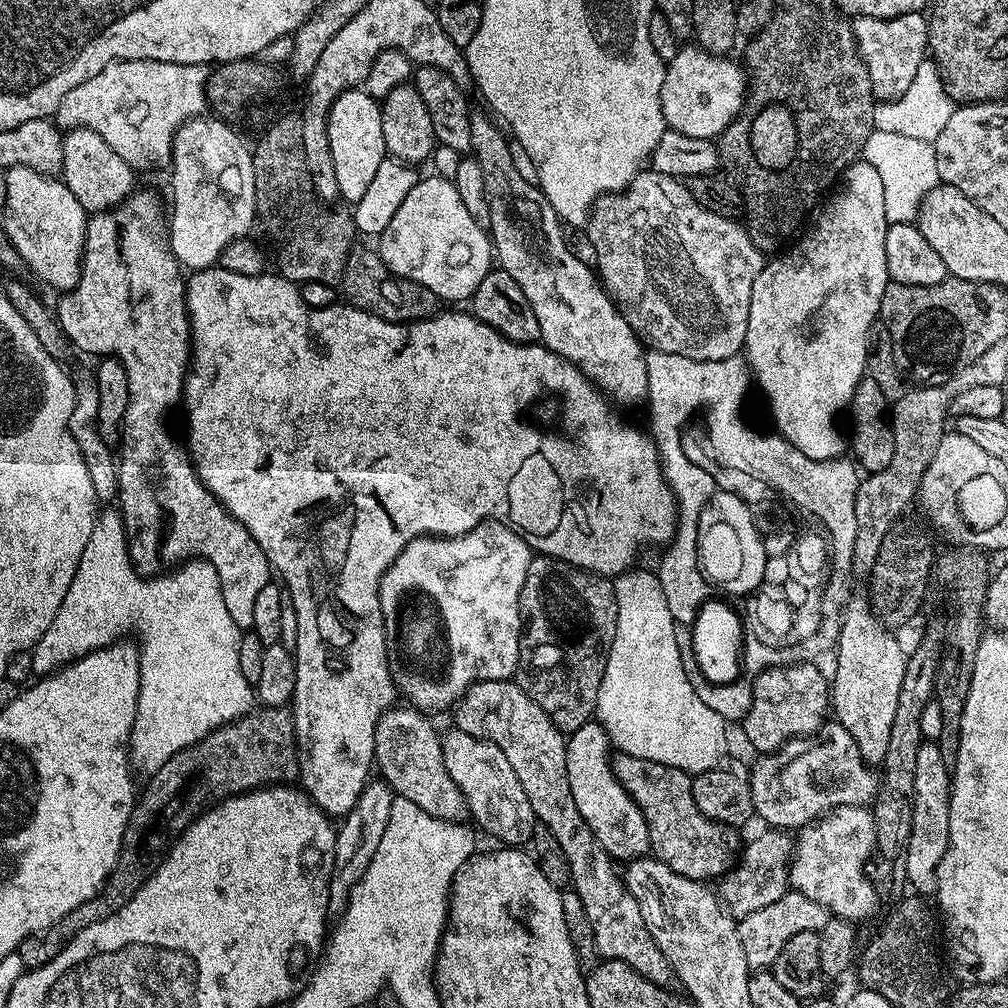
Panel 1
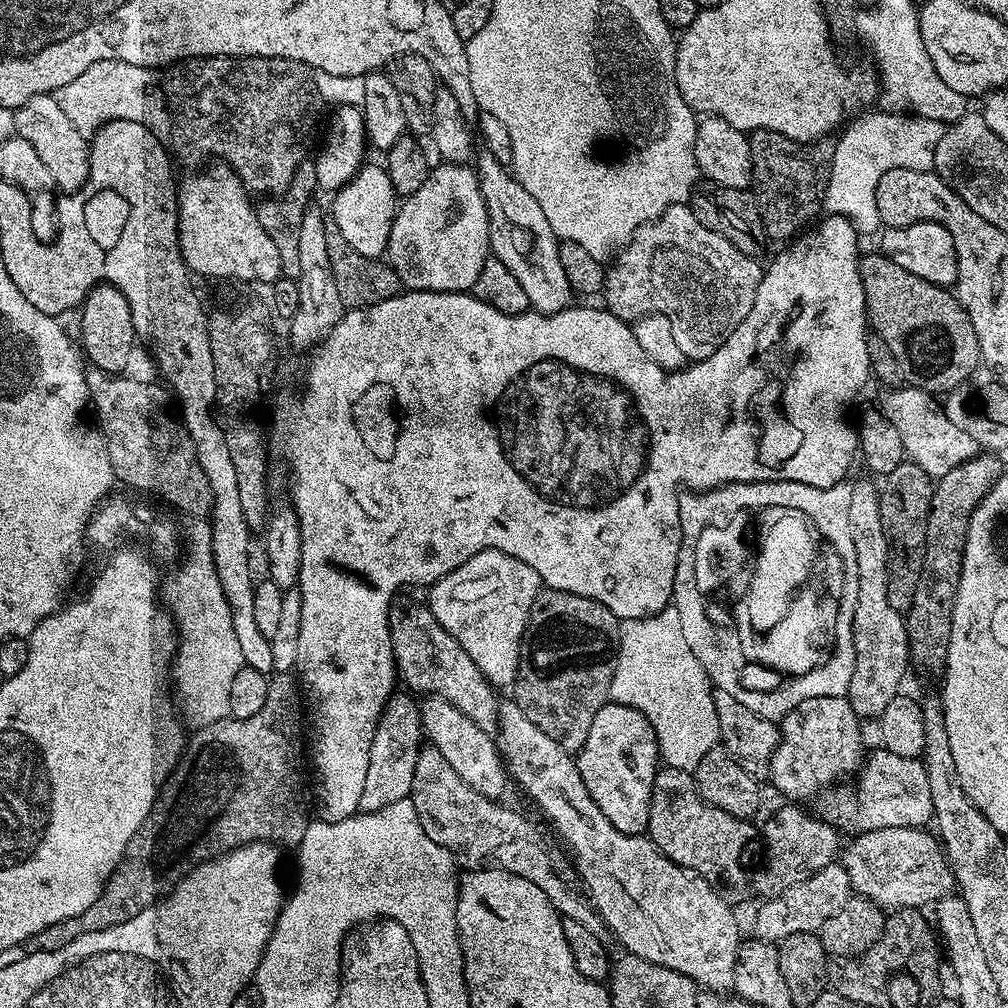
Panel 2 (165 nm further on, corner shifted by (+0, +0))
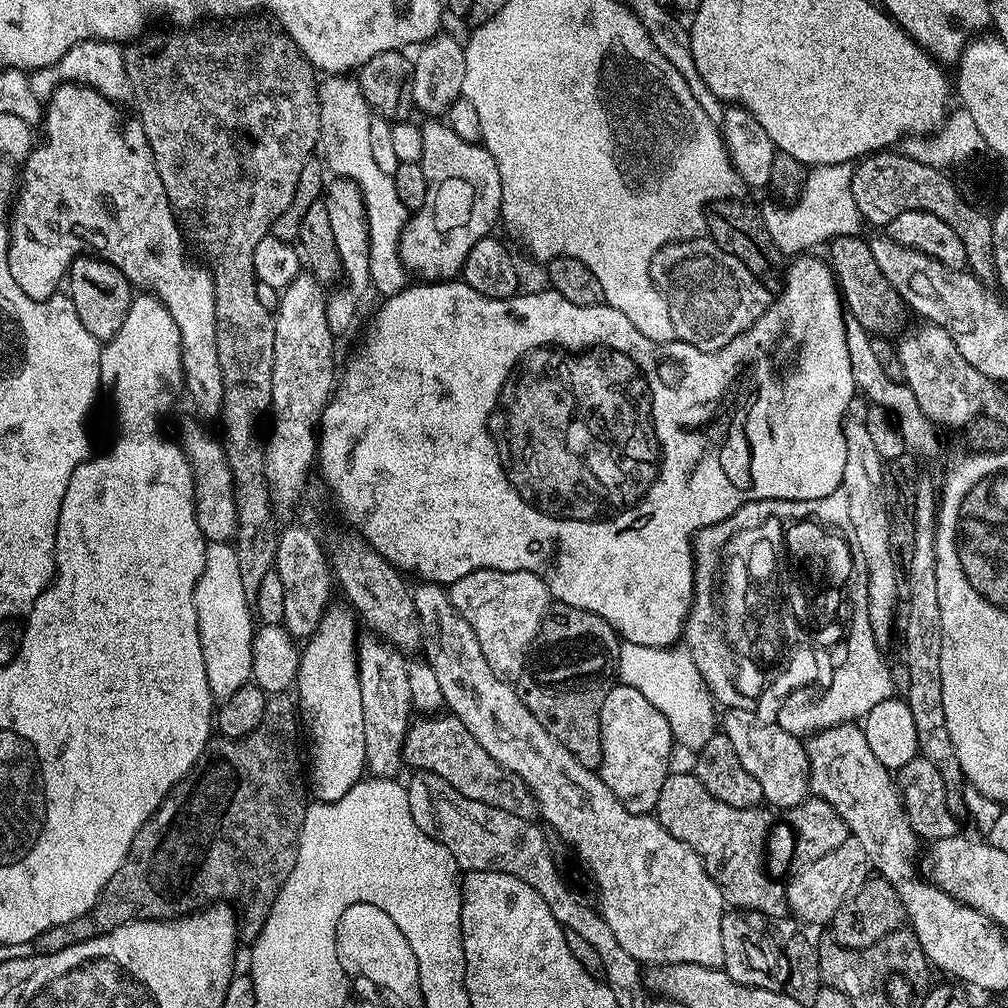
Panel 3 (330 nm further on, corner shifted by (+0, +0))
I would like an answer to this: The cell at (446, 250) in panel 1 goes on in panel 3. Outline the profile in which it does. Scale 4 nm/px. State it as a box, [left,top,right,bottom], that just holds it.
[400,122,502,282]

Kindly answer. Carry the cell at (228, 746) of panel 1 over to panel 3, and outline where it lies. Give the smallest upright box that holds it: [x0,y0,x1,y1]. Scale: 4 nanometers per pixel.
[35,694,310,956]

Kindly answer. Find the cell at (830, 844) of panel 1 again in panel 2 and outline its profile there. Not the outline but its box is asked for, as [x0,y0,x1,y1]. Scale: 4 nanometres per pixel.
[842,828,956,910]

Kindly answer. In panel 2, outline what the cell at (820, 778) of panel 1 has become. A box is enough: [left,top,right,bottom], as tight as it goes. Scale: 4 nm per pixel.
[815,746,934,834]

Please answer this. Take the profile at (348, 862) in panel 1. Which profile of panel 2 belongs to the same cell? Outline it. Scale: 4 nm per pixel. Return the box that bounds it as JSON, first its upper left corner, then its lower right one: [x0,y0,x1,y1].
[360,695,422,812]

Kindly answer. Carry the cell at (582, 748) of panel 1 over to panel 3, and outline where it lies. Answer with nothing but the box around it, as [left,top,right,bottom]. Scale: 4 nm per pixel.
[598,682,674,816]

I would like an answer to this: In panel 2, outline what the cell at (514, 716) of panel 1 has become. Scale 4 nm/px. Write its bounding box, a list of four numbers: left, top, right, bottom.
[387,604,497,730]

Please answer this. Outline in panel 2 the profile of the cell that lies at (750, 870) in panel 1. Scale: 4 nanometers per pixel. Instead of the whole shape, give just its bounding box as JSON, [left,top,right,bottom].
[754,802,841,898]

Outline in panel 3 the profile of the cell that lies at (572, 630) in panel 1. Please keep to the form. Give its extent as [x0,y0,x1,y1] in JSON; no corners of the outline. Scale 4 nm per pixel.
[514,602,620,770]

